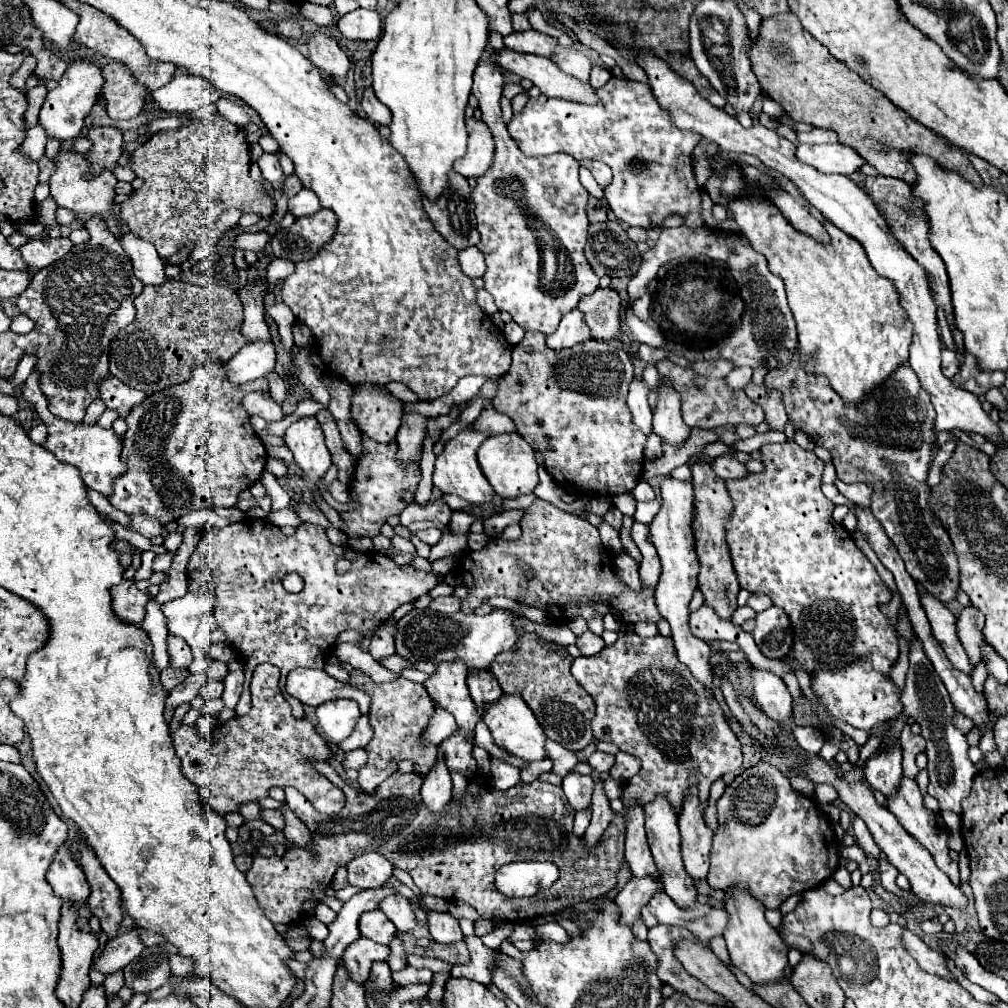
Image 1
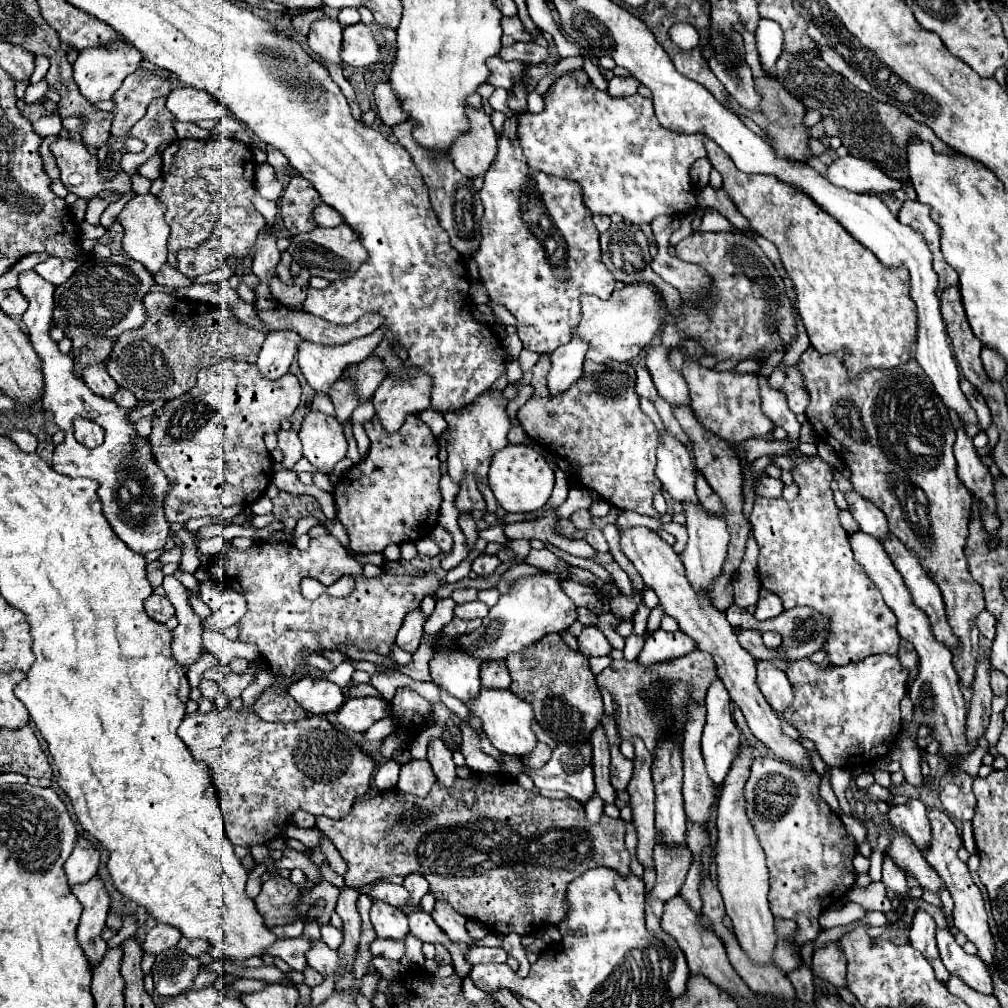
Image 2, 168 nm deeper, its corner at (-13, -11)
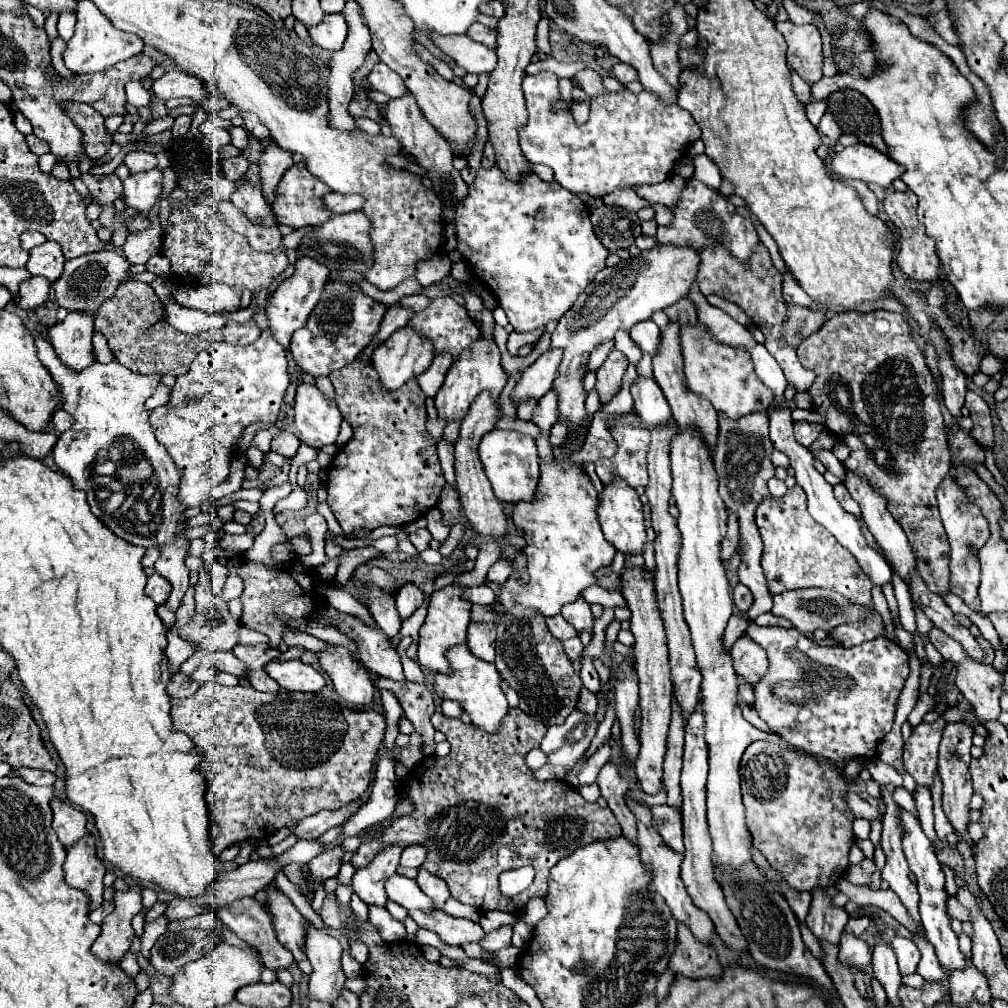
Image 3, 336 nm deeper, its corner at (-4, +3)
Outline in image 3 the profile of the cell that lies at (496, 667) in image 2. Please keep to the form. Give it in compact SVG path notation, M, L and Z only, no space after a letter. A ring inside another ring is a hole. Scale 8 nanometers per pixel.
M471 623L467 631L467 647L469 651L487 661L495 661L495 625L483 625L483 623Z

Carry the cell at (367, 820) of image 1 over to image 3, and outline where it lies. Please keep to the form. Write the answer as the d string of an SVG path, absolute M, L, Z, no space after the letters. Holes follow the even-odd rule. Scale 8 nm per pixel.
M521 709L509 711L497 735L465 725L461 719L445 717L439 711L433 713L431 723L445 733L451 745L449 755L427 757L421 765L421 779L413 777L413 783L403 789L403 797L411 799L415 807L409 815L391 819L385 829L365 829L361 845L349 861L355 869L363 869L379 851L391 845L405 849L419 843L427 849L423 869L441 877L457 901L473 905L481 913L499 909L519 915L529 897L547 897L549 871L563 857L593 841L621 835L609 807L603 809L585 801L579 791L563 781L535 781L531 777L525 755L541 745L547 727ZM523 865L535 869L531 889L515 895L515 899L501 895L499 873Z

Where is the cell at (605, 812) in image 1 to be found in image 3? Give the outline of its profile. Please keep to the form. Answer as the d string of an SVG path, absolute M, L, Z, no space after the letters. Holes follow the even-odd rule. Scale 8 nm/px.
M585 687L581 689L577 709L583 711L583 713L595 713L595 711L597 711L597 697L595 697L591 691L587 691Z

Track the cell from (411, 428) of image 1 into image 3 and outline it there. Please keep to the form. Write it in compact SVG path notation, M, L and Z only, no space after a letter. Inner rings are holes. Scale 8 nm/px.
M449 355L435 357L433 363L431 363L431 367L423 375L417 377L419 387L423 389L423 393L427 397L435 397L437 395L437 391L441 389L443 381L445 381L445 375L447 375L449 367L451 367L451 357Z

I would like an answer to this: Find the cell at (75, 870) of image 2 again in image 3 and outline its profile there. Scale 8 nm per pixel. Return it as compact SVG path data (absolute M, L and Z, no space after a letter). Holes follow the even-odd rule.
M57 797L51 801L51 809L53 809L53 829L59 837L59 841L65 845L65 849L69 849L81 837L87 835L85 815L81 811L59 801Z

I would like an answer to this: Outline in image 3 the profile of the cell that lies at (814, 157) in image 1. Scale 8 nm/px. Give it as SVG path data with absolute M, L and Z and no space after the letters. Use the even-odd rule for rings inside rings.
M857 143L843 147L831 157L831 171L845 179L859 179L887 187L899 179L905 169L875 147Z

